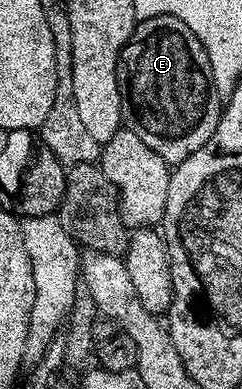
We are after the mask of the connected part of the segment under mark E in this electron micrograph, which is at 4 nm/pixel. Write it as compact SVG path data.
M157 16L156 18L139 20L135 23L134 33L128 38L126 45L118 51L118 85L120 86L120 110L122 111L123 125L129 132L136 134L136 138L144 141L149 148L156 150L156 154L160 154L160 158L164 158L166 163L171 166L184 162L192 153L200 150L200 146L204 146L204 142L208 142L208 138L212 138L218 120L222 117L223 105L220 103L220 97L214 85L212 66L208 62L208 54L200 42L200 38L196 38L196 34L192 34L192 30L188 30L188 26L184 26L184 22L180 22L180 18L175 16Z

